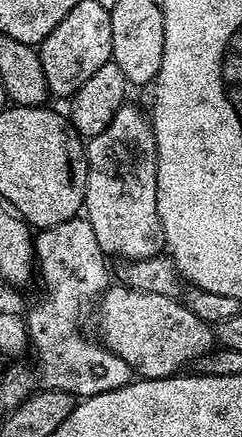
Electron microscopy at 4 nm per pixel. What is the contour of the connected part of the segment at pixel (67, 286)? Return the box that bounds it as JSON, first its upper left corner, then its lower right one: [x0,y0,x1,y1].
[25,216,132,395]

